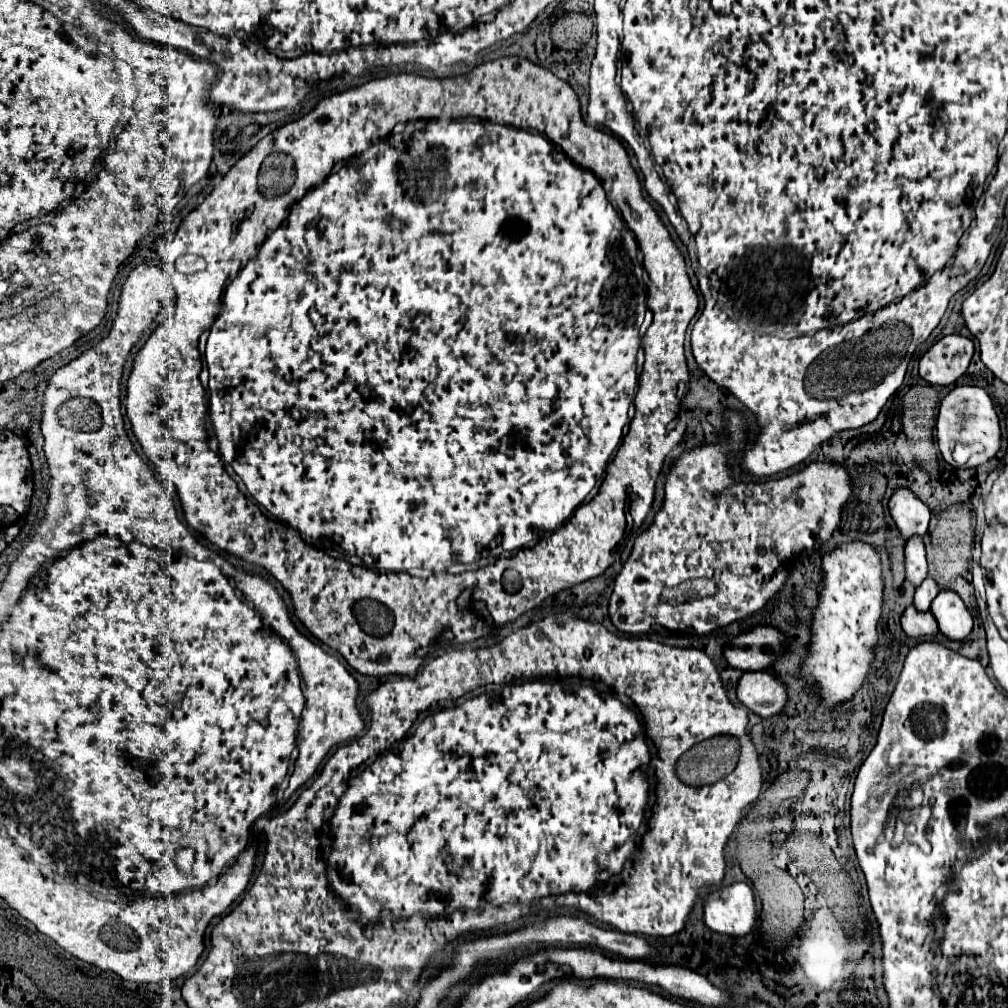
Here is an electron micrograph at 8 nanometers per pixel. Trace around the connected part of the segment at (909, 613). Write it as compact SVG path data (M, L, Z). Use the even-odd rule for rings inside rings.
M909 606L903 616L901 616L901 626L905 630L907 636L911 638L919 638L919 636L935 636L939 632L937 628L937 620L931 614L931 610L927 612L919 612L915 606Z

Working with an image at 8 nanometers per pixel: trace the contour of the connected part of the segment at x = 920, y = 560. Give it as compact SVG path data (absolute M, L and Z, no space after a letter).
M913 536L905 546L905 568L907 580L919 586L927 576L927 558L925 558L925 542L923 536Z

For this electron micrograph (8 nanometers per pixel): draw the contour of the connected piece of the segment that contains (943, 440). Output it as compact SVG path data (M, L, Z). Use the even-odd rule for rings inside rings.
M957 386L957 388L953 388L941 400L935 430L937 430L937 444L939 444L941 456L953 468L977 468L983 466L1001 450L999 416L997 416L995 408L993 408L993 400L986 390L979 388L979 386ZM963 447L972 447L972 452L970 449L966 449L965 456L961 458L961 449ZM955 449L959 451L957 453L959 460L955 458Z

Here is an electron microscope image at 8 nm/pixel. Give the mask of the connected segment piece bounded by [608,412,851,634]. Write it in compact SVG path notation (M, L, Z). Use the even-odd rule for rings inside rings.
M727 412L727 422L729 434L725 444L699 446L691 452L685 452L667 474L663 508L655 516L651 528L635 540L629 560L623 564L623 570L615 578L608 614L619 632L645 634L647 626L661 624L667 630L693 628L697 634L709 634L721 626L751 616L753 612L761 610L789 578L789 558L805 548L815 546L815 542L821 538L831 538L831 534L837 530L841 522L841 508L851 494L851 480L843 466L817 462L781 480L767 480L763 484L735 482L729 476L727 458L733 450L743 448L745 428L739 412ZM691 578L715 580L717 594L677 606L661 602L659 596L665 588L677 586Z

